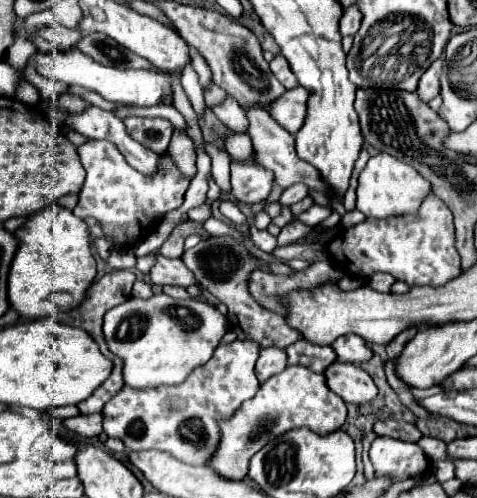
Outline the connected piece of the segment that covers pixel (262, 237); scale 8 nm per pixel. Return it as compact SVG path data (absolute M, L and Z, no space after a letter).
M251 227L251 239L261 251L271 253L275 249L275 237L269 231L259 231L257 227Z

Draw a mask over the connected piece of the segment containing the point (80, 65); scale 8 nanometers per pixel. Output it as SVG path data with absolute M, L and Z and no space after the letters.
M79 49L75 53L63 53L63 55L43 55L35 53L31 57L31 63L43 73L45 77L51 77L55 81L61 81L65 85L81 85L87 89L97 91L101 97L115 101L115 103L125 103L125 105L137 105L137 107L147 107L147 105L159 105L161 99L171 93L169 85L169 75L167 73L155 73L155 71L137 71L137 69L109 69L105 65L99 65L97 61L91 61Z

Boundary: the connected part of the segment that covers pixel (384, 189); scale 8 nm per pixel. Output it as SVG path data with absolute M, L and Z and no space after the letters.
M379 153L369 157L365 169L357 177L357 209L365 217L393 217L403 213L415 213L419 209L421 199L431 191L431 185L427 179L423 179L415 169L397 157L391 157L387 153Z

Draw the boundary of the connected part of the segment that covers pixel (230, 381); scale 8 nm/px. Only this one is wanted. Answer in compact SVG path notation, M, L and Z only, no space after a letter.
M233 341L229 345L219 345L213 353L213 357L205 363L205 365L199 365L191 371L191 375L187 377L187 381L179 383L179 385L161 385L161 387L155 387L155 389L127 389L123 387L105 407L103 407L103 431L107 433L107 437L117 437L125 443L125 447L129 451L143 451L143 449L157 449L157 451L167 451L167 453L173 453L173 457L177 457L179 461L183 463L191 463L191 465L205 465L207 463L207 457L211 457L211 453L215 453L217 445L219 445L219 425L217 421L221 421L223 417L231 417L231 413L235 413L235 409L239 409L239 405L247 399L251 399L259 387L259 381L255 377L255 361L259 357L259 345L255 345L255 341Z

